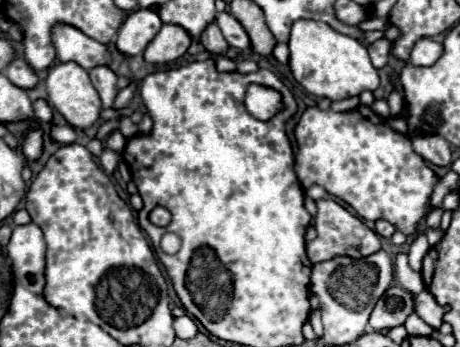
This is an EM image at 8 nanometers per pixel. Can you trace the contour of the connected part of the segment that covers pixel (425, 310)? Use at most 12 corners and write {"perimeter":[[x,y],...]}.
{"perimeter":[[428,290],[416,294],[416,314],[432,328],[444,310]]}

